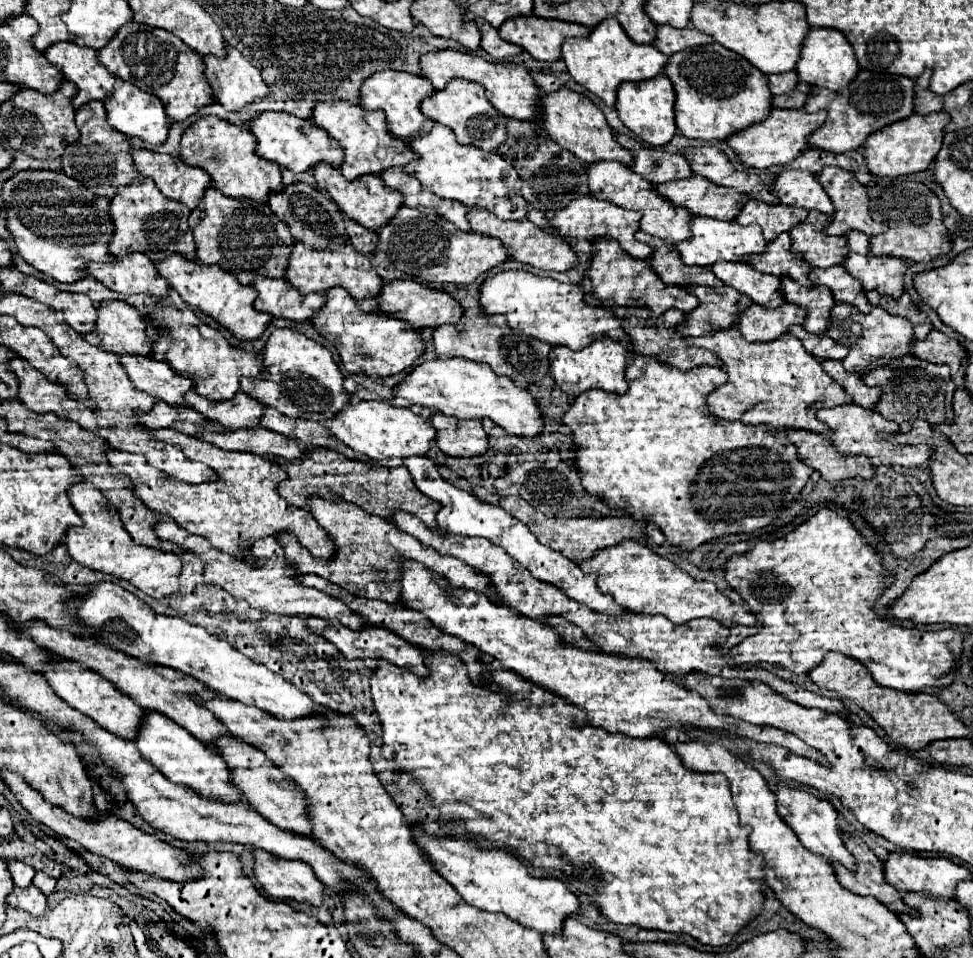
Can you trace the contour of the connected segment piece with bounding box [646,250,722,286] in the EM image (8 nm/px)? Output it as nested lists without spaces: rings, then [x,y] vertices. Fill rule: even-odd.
[[[654,250],[646,262],[652,266],[652,270],[660,276],[666,284],[686,286],[686,284],[702,284],[702,286],[722,286],[718,278],[714,278],[710,268],[700,266],[686,266],[674,252],[658,252]]]

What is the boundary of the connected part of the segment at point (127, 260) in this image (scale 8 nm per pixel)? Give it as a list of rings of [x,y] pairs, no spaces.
[[[142,252],[114,256],[112,262],[90,262],[86,274],[100,280],[120,294],[156,294],[166,296],[168,282],[158,274],[154,262]]]

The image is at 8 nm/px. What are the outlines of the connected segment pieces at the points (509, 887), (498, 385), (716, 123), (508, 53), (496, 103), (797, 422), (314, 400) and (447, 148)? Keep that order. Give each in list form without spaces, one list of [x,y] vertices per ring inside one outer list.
[[[422,830],[414,832],[414,840],[428,854],[434,868],[462,894],[462,898],[480,910],[502,912],[540,934],[562,934],[564,920],[576,916],[580,910],[578,896],[572,894],[562,880],[534,878],[526,874],[526,866],[504,850],[480,850],[472,842],[436,838]]]
[[[436,358],[416,366],[406,378],[394,386],[394,396],[406,398],[410,404],[434,408],[456,418],[490,418],[506,432],[516,436],[536,436],[542,432],[542,418],[534,398],[510,378],[496,376],[484,362],[468,358]]]
[[[718,42],[674,54],[664,68],[676,90],[676,126],[694,140],[726,140],[738,130],[760,124],[772,110],[768,76],[740,54]]]
[[[478,18],[476,24],[478,24],[478,30],[482,30],[482,44],[480,44],[480,46],[482,46],[494,60],[506,60],[506,58],[518,56],[518,54],[522,52],[520,46],[502,40],[500,34],[498,34],[498,30],[496,30],[494,26],[490,26],[484,18]]]
[[[446,48],[446,50],[432,50],[420,58],[420,68],[422,76],[432,82],[436,90],[446,88],[446,84],[452,78],[464,78],[470,82],[478,82],[486,88],[486,98],[488,102],[504,116],[518,118],[518,120],[536,120],[536,98],[538,98],[538,88],[534,80],[530,78],[528,70],[522,64],[500,64],[500,62],[488,62],[480,56],[456,50],[456,48]]]
[[[726,328],[726,330],[716,330],[698,338],[684,338],[686,344],[692,346],[702,346],[710,352],[714,352],[722,360],[722,370],[726,370],[728,380],[720,388],[712,390],[706,398],[706,406],[712,416],[722,418],[722,420],[740,420],[744,424],[772,424],[776,428],[806,428],[814,432],[826,432],[826,426],[816,420],[814,410],[818,408],[830,408],[842,402],[852,402],[852,398],[844,392],[844,388],[832,380],[824,370],[818,358],[808,354],[798,338],[792,334],[782,334],[776,340],[770,342],[746,342],[738,330]]]
[[[276,328],[270,334],[262,350],[262,364],[270,378],[242,378],[240,390],[262,404],[276,408],[280,414],[326,422],[350,400],[342,386],[344,376],[330,350],[292,328]]]
[[[434,122],[434,126],[432,126],[430,132],[422,132],[418,136],[414,136],[408,142],[408,148],[418,158],[412,160],[412,162],[408,162],[406,166],[402,166],[402,170],[406,174],[414,176],[424,190],[434,192],[440,198],[450,198],[450,200],[462,202],[464,206],[470,206],[470,208],[472,206],[484,208],[484,210],[496,214],[500,220],[522,220],[526,216],[526,204],[528,202],[520,196],[520,178],[518,178],[518,172],[502,156],[498,156],[496,152],[486,152],[486,150],[480,150],[476,146],[462,146],[462,144],[458,144],[456,138],[454,138],[454,132],[448,126],[438,124],[438,122]]]

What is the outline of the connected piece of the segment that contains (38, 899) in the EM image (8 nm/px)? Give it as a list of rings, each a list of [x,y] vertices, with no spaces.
[[[28,886],[26,890],[14,888],[10,892],[8,904],[14,908],[22,908],[24,912],[28,912],[32,916],[42,916],[46,910],[46,896],[36,886]]]

